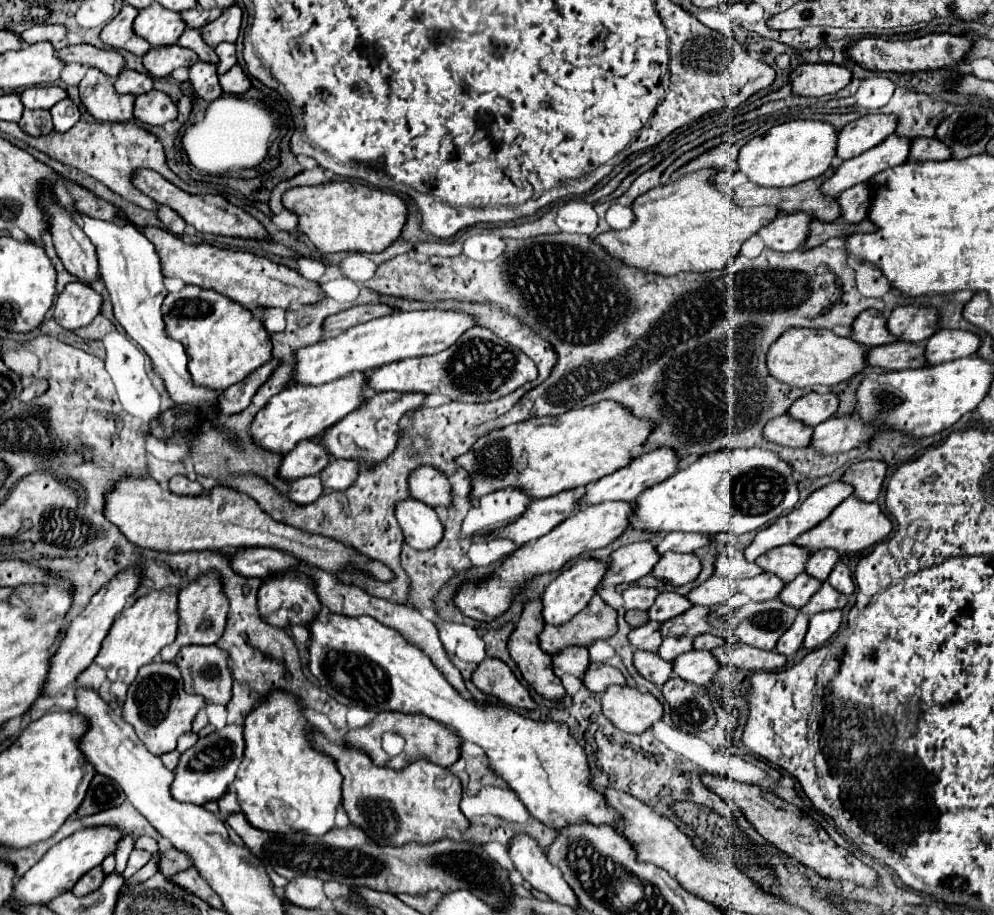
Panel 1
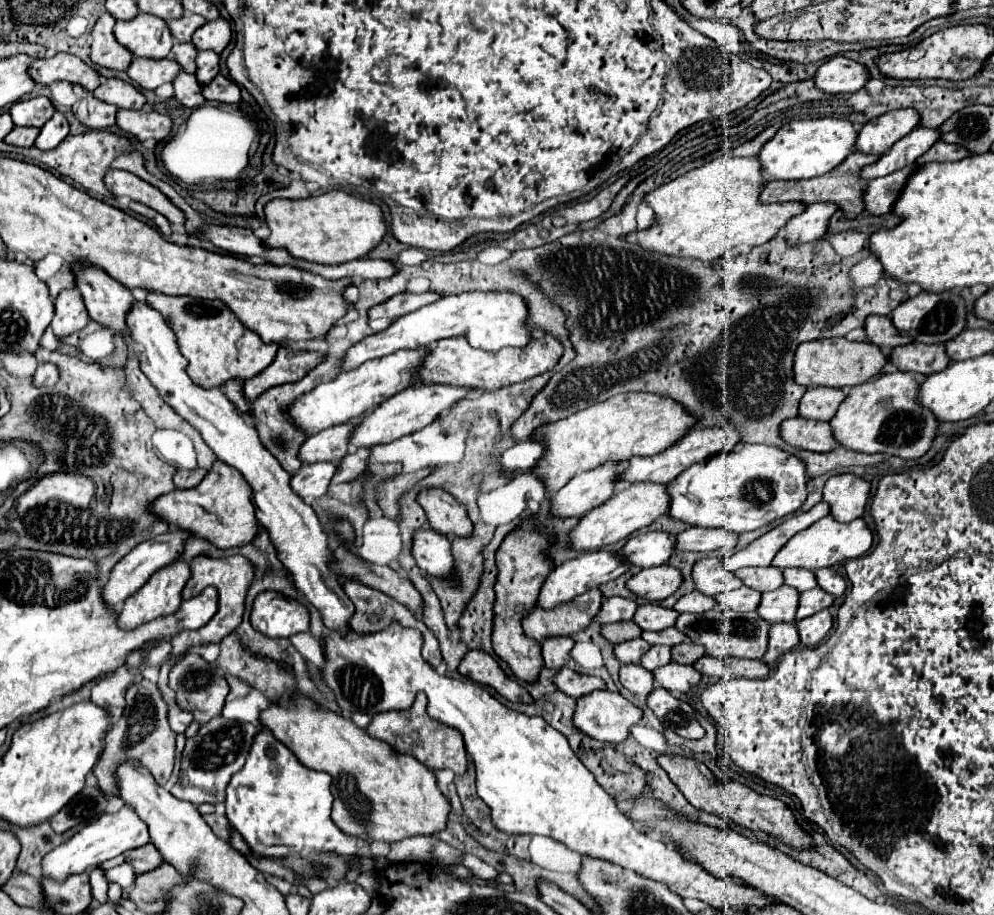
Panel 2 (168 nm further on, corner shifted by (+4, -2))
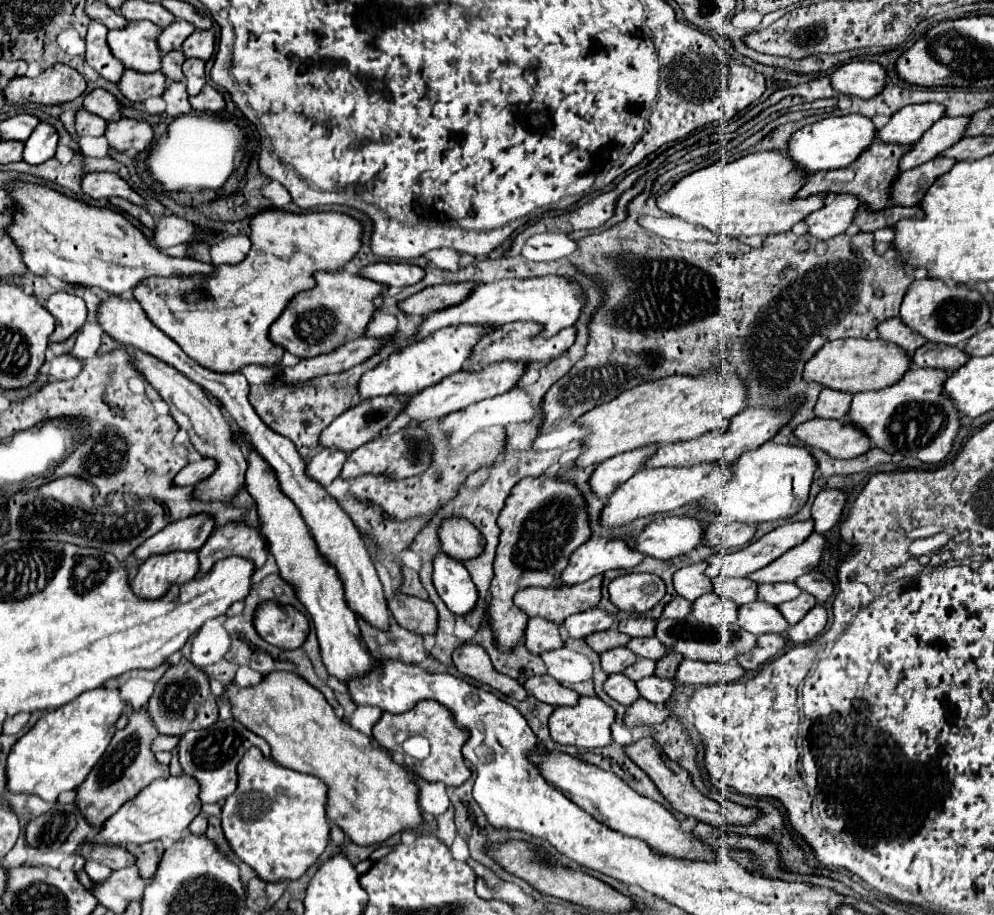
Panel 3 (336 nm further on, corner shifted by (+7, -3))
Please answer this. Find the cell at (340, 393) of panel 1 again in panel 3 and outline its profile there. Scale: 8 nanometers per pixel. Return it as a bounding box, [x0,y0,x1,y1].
[358,325,490,399]

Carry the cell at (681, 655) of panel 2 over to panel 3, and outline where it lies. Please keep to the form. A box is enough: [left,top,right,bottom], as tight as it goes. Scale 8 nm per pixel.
[654,653,682,679]

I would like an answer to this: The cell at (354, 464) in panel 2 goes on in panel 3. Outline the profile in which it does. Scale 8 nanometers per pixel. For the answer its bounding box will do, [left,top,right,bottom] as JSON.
[340,421,434,479]

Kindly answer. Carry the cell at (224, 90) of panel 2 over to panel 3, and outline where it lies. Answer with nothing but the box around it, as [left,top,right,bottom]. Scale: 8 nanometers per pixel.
[190,85,224,113]

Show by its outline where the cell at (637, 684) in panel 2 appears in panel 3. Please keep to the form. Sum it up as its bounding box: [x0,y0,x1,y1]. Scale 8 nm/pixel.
[604,673,640,707]

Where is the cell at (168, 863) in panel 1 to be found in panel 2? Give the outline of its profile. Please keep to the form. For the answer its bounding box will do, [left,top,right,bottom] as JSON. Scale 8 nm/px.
[125,844,163,874]

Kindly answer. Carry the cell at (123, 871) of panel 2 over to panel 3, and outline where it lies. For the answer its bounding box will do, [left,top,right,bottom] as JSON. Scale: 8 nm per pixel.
[84,861,110,881]

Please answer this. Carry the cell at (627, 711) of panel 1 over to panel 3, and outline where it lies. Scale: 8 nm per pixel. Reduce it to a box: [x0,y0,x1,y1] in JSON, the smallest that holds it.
[548,697,616,749]

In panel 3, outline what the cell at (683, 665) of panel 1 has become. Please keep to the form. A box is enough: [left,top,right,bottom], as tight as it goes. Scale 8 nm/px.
[636,675,674,705]

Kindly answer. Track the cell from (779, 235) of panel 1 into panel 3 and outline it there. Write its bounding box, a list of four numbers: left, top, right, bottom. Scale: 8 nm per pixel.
[804,195,860,239]

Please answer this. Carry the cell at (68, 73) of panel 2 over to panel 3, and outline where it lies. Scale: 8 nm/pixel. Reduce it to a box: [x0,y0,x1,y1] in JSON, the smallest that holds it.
[4,63,84,105]

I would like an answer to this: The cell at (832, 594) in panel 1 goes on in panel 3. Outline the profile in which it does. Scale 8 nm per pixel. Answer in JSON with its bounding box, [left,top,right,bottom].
[778,593,816,625]

